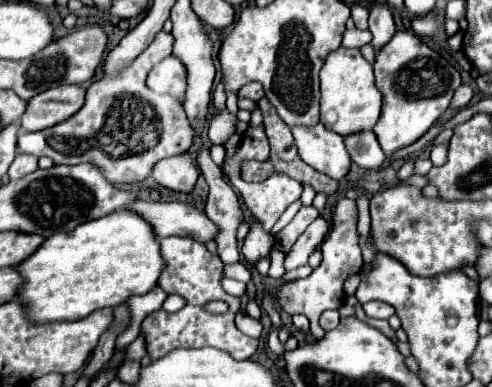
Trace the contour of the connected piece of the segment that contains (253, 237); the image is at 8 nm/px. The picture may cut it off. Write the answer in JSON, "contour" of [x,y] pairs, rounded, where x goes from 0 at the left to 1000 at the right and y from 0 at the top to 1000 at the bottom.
{"contour":[[[520,568],[520,574],[508,584],[508,594],[504,594],[500,615],[496,615],[492,656],[496,656],[496,667],[500,667],[504,677],[516,682],[524,667],[545,661],[549,646],[553,646],[553,636],[557,636],[553,610],[541,605],[537,589],[533,589],[533,579],[528,579],[528,568]]]}

